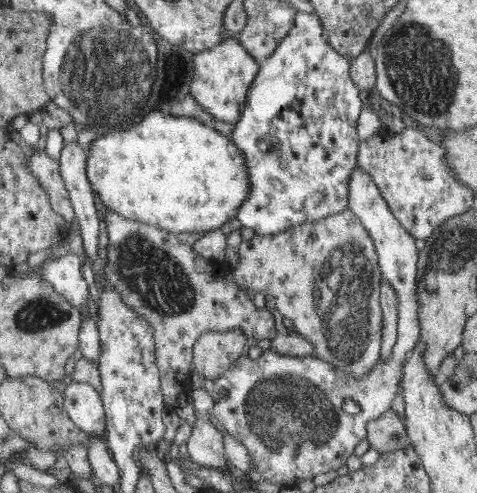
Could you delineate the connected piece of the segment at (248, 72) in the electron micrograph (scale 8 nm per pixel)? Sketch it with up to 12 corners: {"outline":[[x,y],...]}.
{"outline":[[237,37],[194,55],[191,95],[237,125],[261,71]]}

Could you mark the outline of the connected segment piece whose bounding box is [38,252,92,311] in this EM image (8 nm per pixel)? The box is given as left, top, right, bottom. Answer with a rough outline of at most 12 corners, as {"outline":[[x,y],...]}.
{"outline":[[51,257],[38,271],[66,299],[90,310],[82,258]]}

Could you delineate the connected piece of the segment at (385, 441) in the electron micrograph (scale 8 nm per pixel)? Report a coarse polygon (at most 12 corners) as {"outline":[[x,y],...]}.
{"outline":[[398,412],[369,424],[372,447],[380,453],[408,443]]}

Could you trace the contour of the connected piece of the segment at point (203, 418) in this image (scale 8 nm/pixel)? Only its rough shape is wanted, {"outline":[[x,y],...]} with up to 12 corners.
{"outline":[[207,413],[197,422],[185,454],[192,465],[230,464],[226,434]]}

